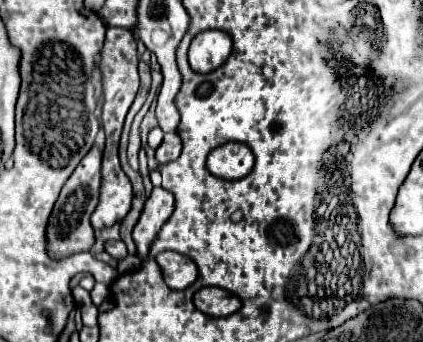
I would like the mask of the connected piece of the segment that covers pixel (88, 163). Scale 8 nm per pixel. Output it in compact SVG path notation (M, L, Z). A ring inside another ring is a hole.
M93 146L93 150L81 160L81 164L75 168L75 172L69 176L65 186L61 188L61 194L53 206L53 212L47 222L47 254L53 260L63 260L67 256L85 252L91 248L95 236L93 228L89 224L89 216L95 210L99 202L99 182L101 182L101 150Z

